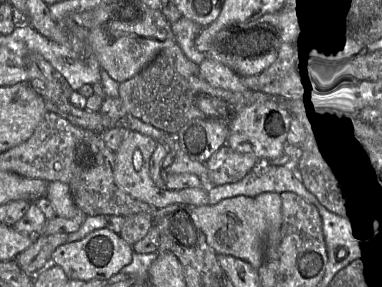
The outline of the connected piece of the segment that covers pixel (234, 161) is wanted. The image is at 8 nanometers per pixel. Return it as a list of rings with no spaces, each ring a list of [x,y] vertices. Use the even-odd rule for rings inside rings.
[[[224,145],[205,162],[214,186],[241,181],[261,160],[253,153],[242,153]]]

